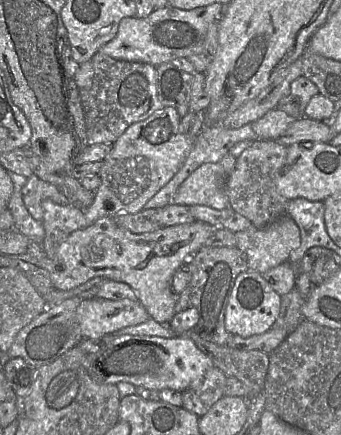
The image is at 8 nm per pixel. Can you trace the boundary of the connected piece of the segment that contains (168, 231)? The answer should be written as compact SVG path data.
M103 217L83 229L69 234L57 248L57 270L50 273L50 280L54 289L67 291L94 277L126 283L133 290L138 301L149 315L149 318L160 324L168 324L173 318L177 295L171 288L171 277L185 260L206 246L207 240L213 235L216 227L205 222L195 220L173 226L163 226L159 229L134 234L116 224L113 217Z

